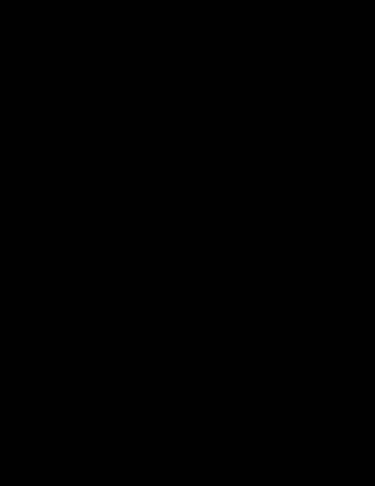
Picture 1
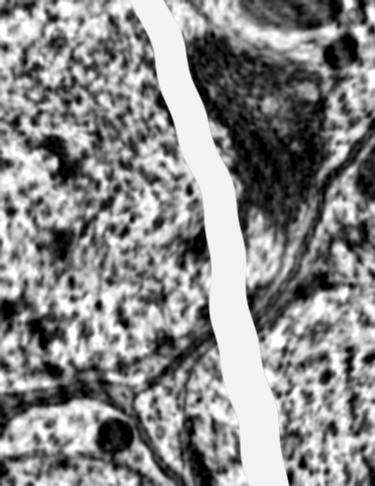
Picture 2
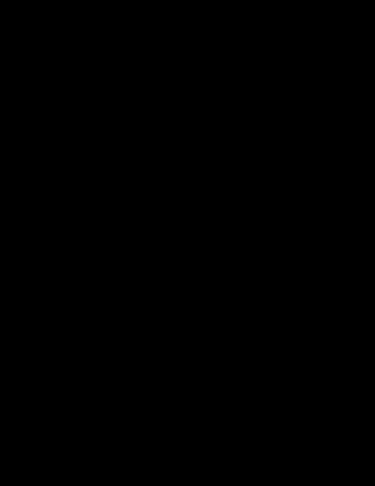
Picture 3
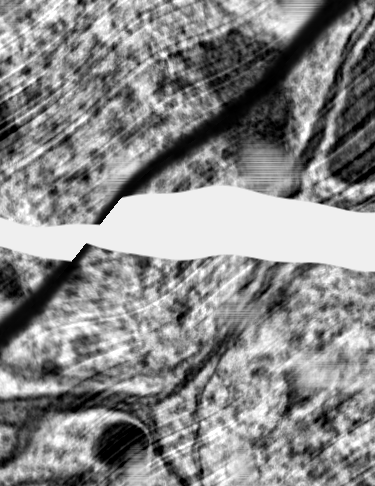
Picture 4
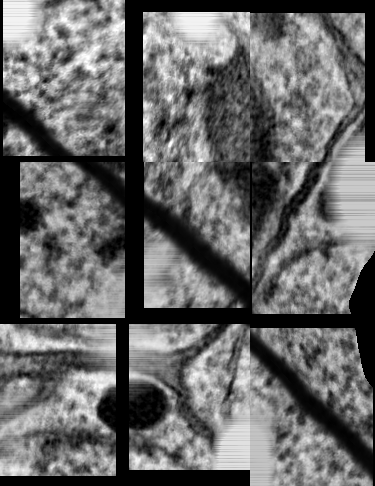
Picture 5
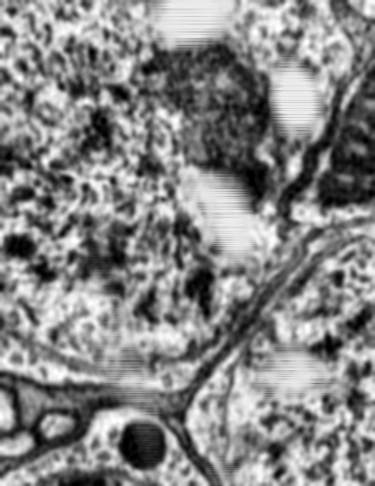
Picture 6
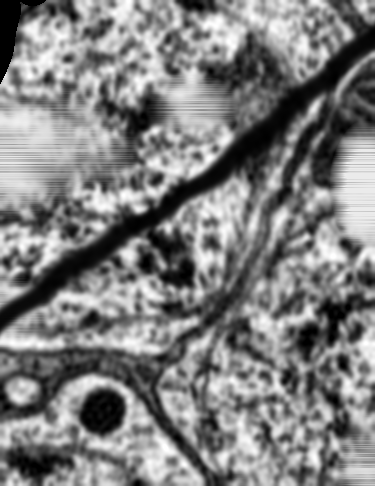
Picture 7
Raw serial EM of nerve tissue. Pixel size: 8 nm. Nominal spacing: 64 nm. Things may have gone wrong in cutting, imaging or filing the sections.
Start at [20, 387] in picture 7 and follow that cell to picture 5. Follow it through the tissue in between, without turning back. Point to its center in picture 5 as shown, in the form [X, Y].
[20, 391]

